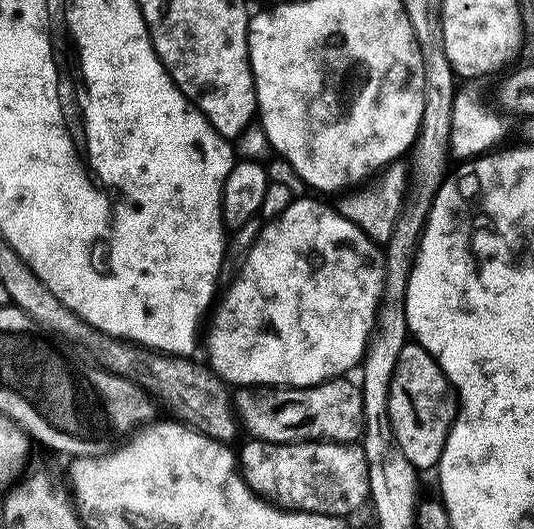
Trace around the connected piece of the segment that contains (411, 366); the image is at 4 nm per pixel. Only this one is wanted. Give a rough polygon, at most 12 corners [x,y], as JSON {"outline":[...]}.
{"outline":[[400,349],[387,397],[394,444],[437,468],[458,416],[438,360]]}

